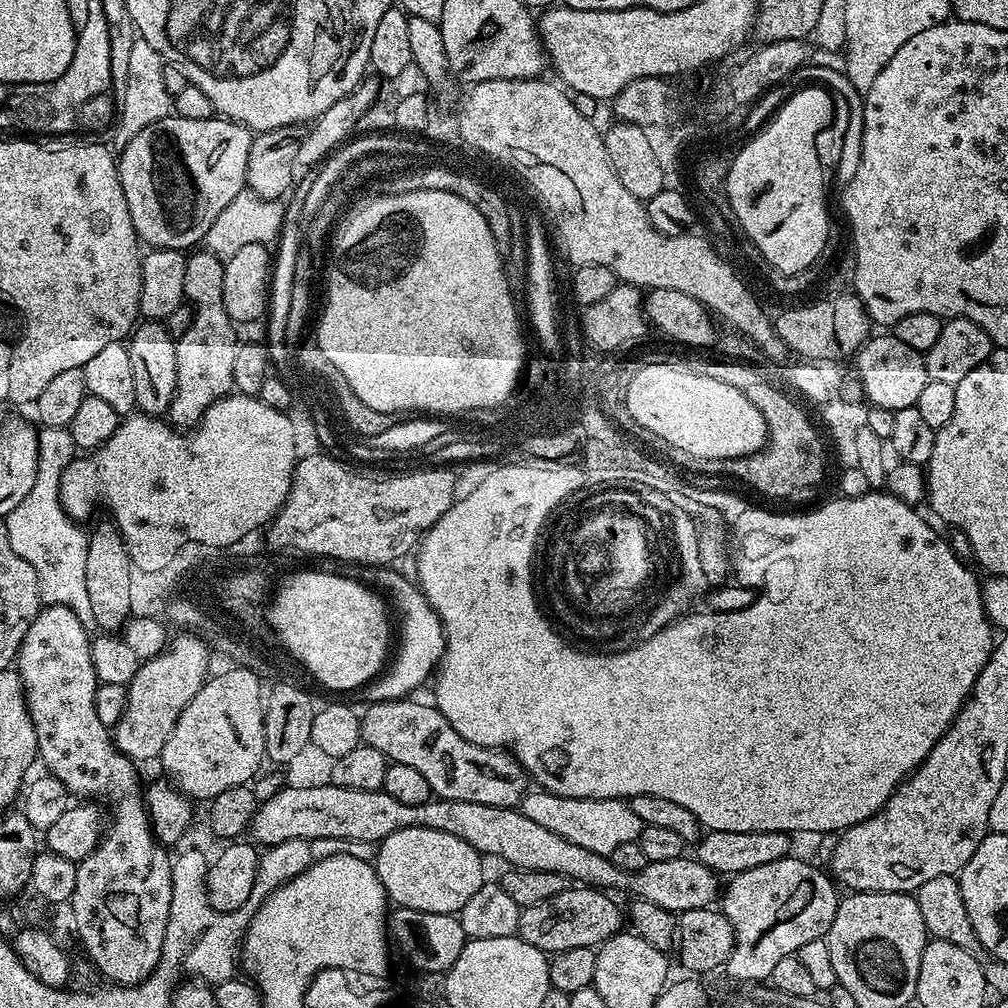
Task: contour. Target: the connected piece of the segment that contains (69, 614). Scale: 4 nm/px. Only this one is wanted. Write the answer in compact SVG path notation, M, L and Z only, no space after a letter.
M50 604L44 607L41 607L40 613L32 619L30 622L30 630L26 630L26 638L22 638L22 642L20 643L20 648L16 651L16 659L14 661L14 670L20 676L20 681L24 683L24 701L28 703L28 713L30 714L30 718L32 719L32 725L34 726L34 730L36 731L36 751L38 753L39 763L42 765L45 764L47 775L53 776L54 778L58 778L58 782L62 782L62 786L66 786L66 790L76 798L79 798L84 802L99 802L101 805L107 806L109 804L112 807L112 820L107 821L106 827L101 835L100 843L97 844L94 851L89 854L89 856L85 860L79 861L76 864L76 877L74 878L74 894L72 895L72 899L70 901L70 909L72 908L72 920L76 923L76 932L80 935L80 940L84 943L84 948L88 951L88 956L92 959L92 964L97 968L98 971L101 972L104 976L109 976L111 983L116 986L131 986L134 984L140 984L145 980L148 975L153 972L154 969L158 966L158 962L160 961L160 955L162 954L162 950L164 949L164 945L168 938L168 931L166 930L166 922L170 918L170 902L172 901L172 861L173 857L171 855L168 856L169 849L165 847L165 845L161 844L159 840L156 838L155 832L152 831L152 819L148 817L148 806L146 803L145 793L142 791L142 784L140 788L140 776L136 773L137 765L131 760L126 754L122 754L116 748L116 741L114 739L113 733L106 727L102 726L102 722L98 722L98 714L94 711L94 694L96 693L97 686L97 678L95 674L94 662L91 661L91 646L92 640L90 639L90 635L88 636L89 629L86 627L82 621L78 618L78 614L74 614L74 610L70 610L66 606L62 606L61 604Z

